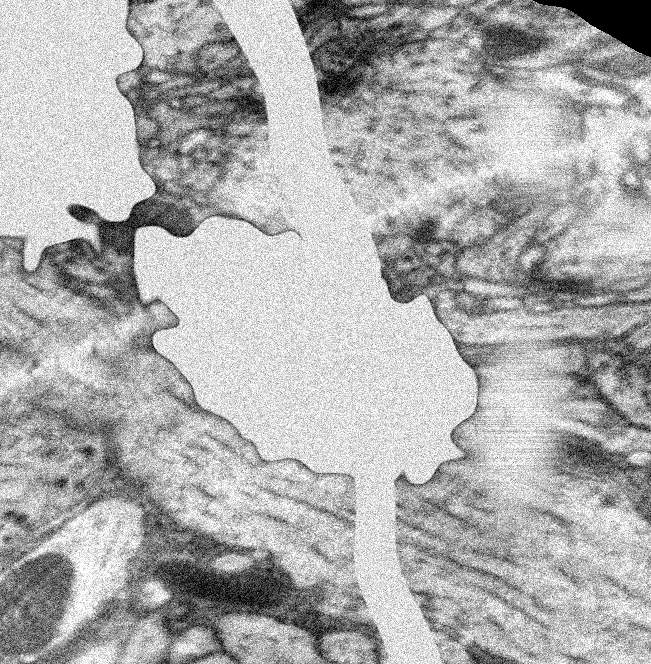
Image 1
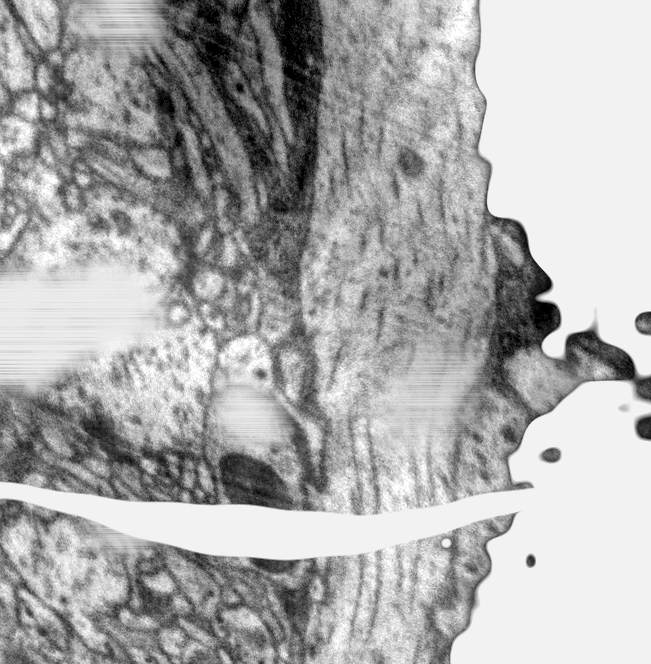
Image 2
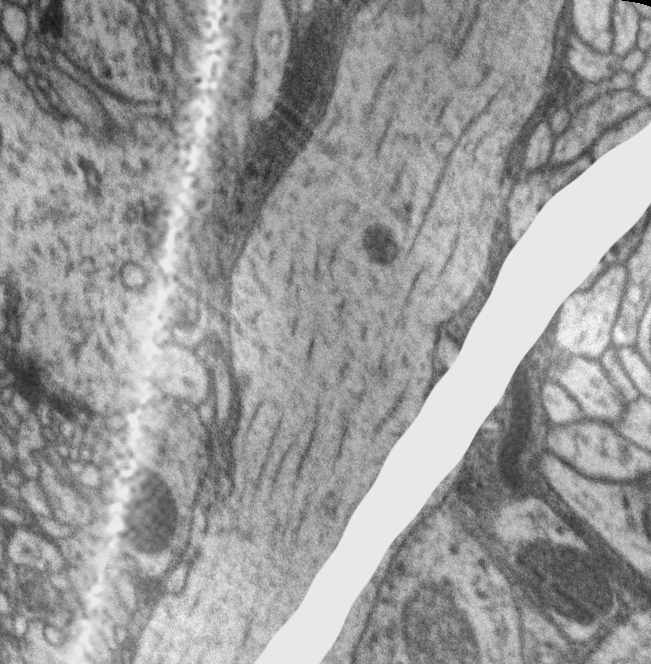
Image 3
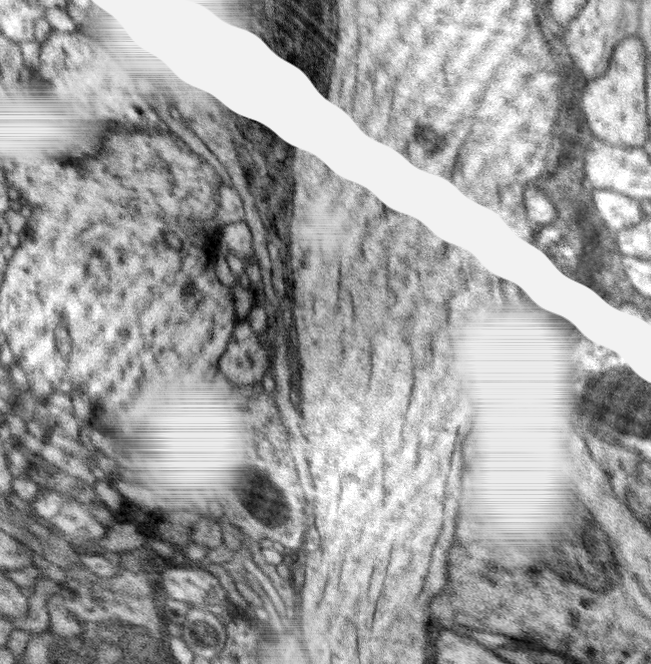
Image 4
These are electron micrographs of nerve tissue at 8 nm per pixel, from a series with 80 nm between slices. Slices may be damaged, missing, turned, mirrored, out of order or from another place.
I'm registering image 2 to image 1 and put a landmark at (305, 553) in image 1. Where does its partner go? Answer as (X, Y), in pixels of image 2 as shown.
(472, 190)

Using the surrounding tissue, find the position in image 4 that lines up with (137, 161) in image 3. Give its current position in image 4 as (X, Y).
(166, 182)

